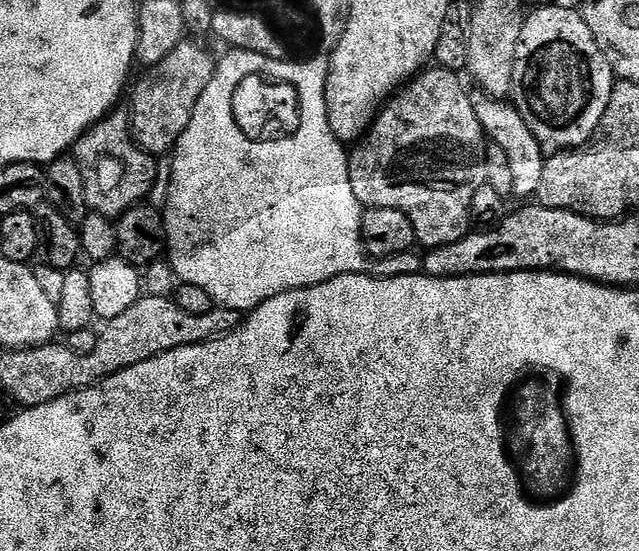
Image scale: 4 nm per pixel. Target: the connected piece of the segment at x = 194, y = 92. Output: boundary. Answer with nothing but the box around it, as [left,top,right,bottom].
[131,39,217,154]

